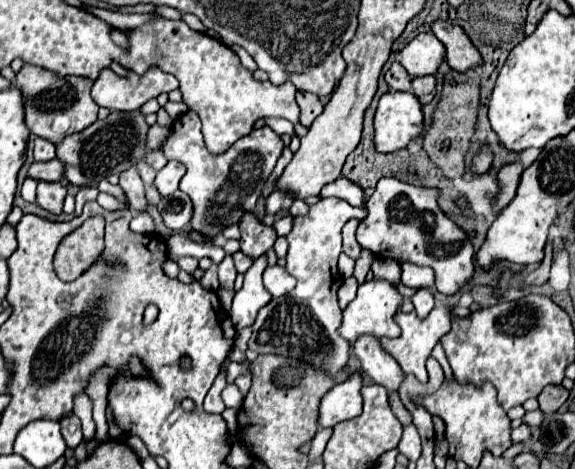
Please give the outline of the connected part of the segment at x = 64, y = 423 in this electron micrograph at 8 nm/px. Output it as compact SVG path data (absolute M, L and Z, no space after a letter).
M71 414L61 418L59 424L61 424L61 434L63 434L63 440L65 440L67 448L77 448L79 442L83 440L79 418L76 415Z

